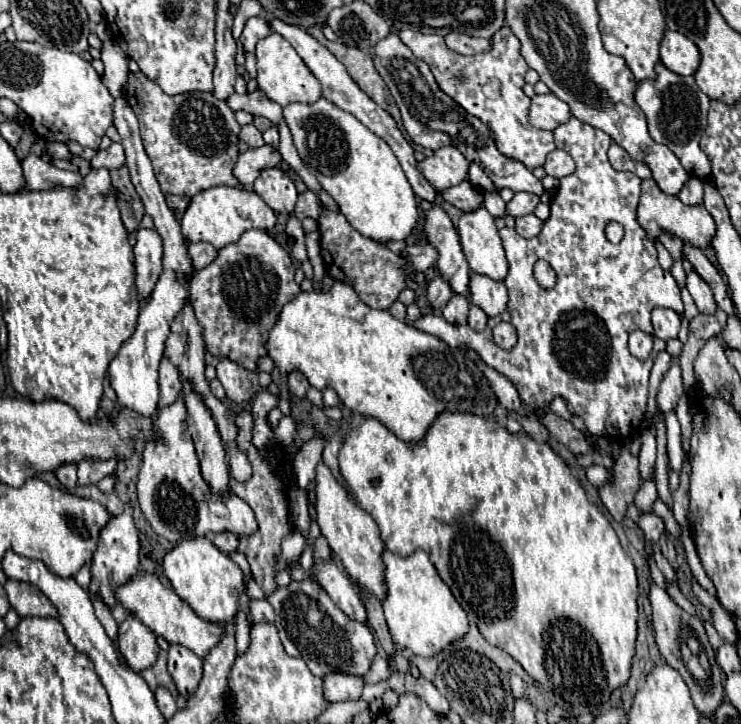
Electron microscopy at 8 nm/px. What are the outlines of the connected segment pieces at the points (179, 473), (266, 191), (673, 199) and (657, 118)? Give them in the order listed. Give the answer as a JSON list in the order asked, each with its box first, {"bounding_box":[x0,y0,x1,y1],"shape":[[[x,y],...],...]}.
[{"bounding_box":[137,398,257,544],"shape":[[[179,398],[175,404],[157,410],[155,432],[157,440],[145,444],[143,464],[137,482],[137,496],[143,516],[155,530],[155,534],[165,536],[169,542],[177,544],[185,538],[205,536],[207,532],[229,530],[237,536],[249,536],[257,530],[257,520],[247,502],[241,502],[235,494],[217,494],[217,506],[213,504],[213,492],[201,476],[199,458],[191,434],[185,424],[185,404]]]},{"bounding_box":[253,168,297,216],"shape":[[[279,168],[263,170],[253,188],[277,214],[283,216],[287,216],[297,202],[297,188],[293,180]]]},{"bounding_box":[637,178,715,248],"shape":[[[653,178],[649,180],[643,180],[641,182],[641,200],[639,200],[639,208],[637,208],[637,220],[639,224],[645,228],[647,236],[651,240],[659,238],[659,234],[663,230],[669,230],[673,232],[675,236],[679,236],[681,240],[685,242],[691,242],[693,246],[699,246],[699,248],[707,248],[713,234],[715,234],[715,222],[713,222],[713,216],[705,210],[703,204],[695,204],[695,206],[687,206],[683,204],[677,196],[671,196],[671,194],[665,194],[657,182],[653,182]]]},{"bounding_box":[635,62,711,180],"shape":[[[661,62],[657,64],[657,80],[645,80],[637,86],[635,102],[643,110],[649,126],[649,136],[665,144],[683,164],[683,168],[701,180],[705,180],[711,174],[709,158],[699,148],[701,134],[707,126],[707,110],[709,110],[709,98],[699,90],[693,76],[679,76],[671,70],[667,70]]]}]

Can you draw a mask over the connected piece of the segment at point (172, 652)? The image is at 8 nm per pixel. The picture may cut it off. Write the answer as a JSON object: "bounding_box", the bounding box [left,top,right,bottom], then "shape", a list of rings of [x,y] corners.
{"bounding_box":[169,644,201,698],"shape":[[[171,644],[169,648],[169,674],[173,676],[177,690],[189,698],[193,694],[193,690],[197,690],[197,684],[201,680],[201,666],[199,666],[199,658],[185,646],[181,644]]]}

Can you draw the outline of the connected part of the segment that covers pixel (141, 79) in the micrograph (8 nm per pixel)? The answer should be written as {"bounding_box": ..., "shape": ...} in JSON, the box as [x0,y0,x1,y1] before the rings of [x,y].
{"bounding_box":[127,72,243,196],"shape":[[[143,72],[129,74],[129,84],[127,84],[127,100],[139,120],[141,128],[141,138],[147,150],[147,156],[151,158],[155,176],[159,180],[161,190],[165,194],[177,194],[177,196],[195,196],[201,190],[225,184],[225,186],[235,186],[243,188],[241,182],[233,176],[233,166],[239,156],[239,124],[235,120],[233,110],[217,100],[211,92],[187,92],[187,94],[177,94],[169,96],[165,94],[157,82],[149,80]]]}

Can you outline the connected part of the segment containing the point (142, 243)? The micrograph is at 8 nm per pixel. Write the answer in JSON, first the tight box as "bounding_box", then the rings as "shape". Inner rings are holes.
{"bounding_box":[135,228,163,298],"shape":[[[139,228],[135,244],[135,270],[137,270],[137,292],[147,298],[163,270],[163,242],[155,228]]]}

